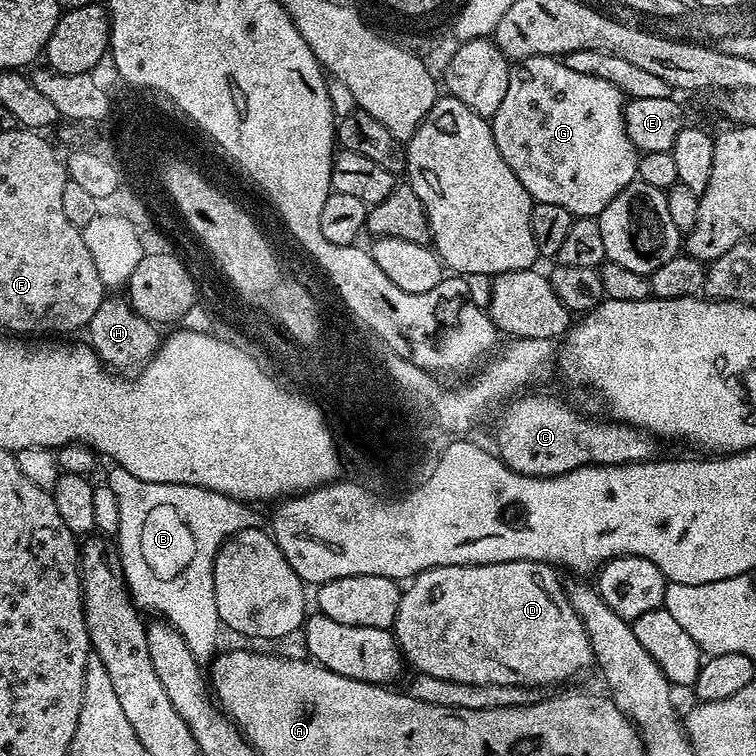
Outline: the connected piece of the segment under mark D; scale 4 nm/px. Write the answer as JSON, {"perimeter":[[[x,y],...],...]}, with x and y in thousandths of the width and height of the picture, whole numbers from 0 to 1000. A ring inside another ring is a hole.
{"perimeter":[[[681,741],[680,743],[653,743],[652,746],[612,746],[611,749],[579,749],[544,763],[542,771],[529,786],[529,800],[521,827],[521,840],[530,864],[541,880],[546,878],[550,889],[562,889],[574,897],[595,897],[611,903],[669,903],[708,907],[713,899],[751,899],[766,892],[771,884],[783,884],[783,856],[775,839],[772,825],[765,817],[759,802],[754,802],[751,788],[746,784],[747,769],[741,767],[742,758],[731,747],[718,741]]]}

